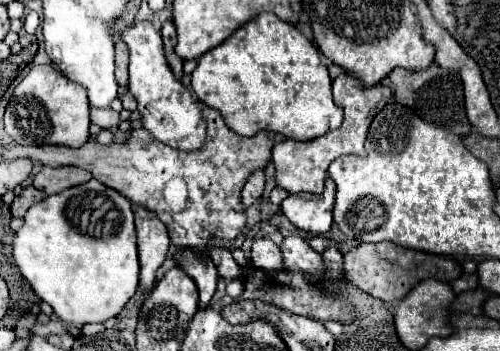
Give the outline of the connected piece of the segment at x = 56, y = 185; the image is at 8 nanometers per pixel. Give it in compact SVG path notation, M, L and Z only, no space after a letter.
M43 166L41 172L33 178L33 186L43 190L45 194L57 194L57 192L61 192L65 188L85 184L91 178L93 176L83 168L75 168L75 166L59 166L59 168Z

